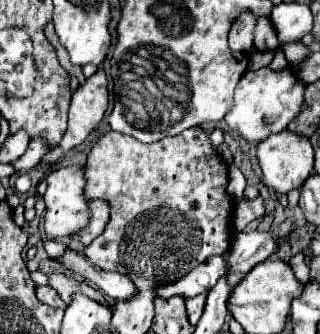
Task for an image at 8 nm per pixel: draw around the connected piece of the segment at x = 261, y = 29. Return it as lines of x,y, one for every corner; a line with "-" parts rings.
270,16
258,18
258,26
256,26
256,34
254,34
254,46
258,50
274,50
280,46
278,32
276,32
274,24
270,22

